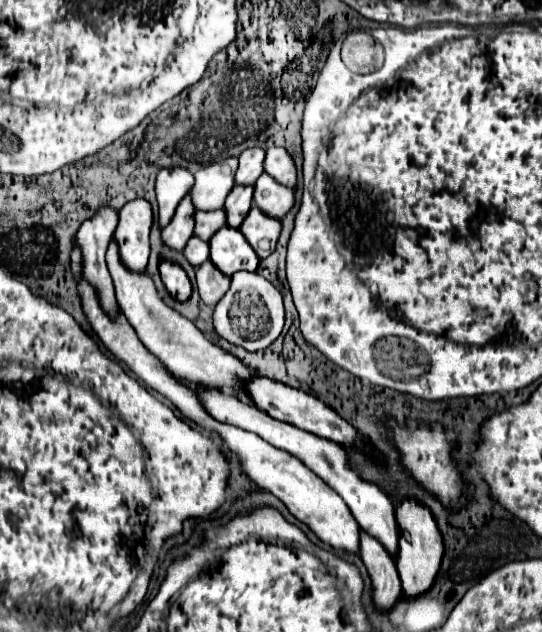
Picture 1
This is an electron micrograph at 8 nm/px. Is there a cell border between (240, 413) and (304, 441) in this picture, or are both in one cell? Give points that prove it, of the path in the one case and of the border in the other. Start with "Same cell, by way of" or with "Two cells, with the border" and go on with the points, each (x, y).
Same cell, by way of (272, 434)

